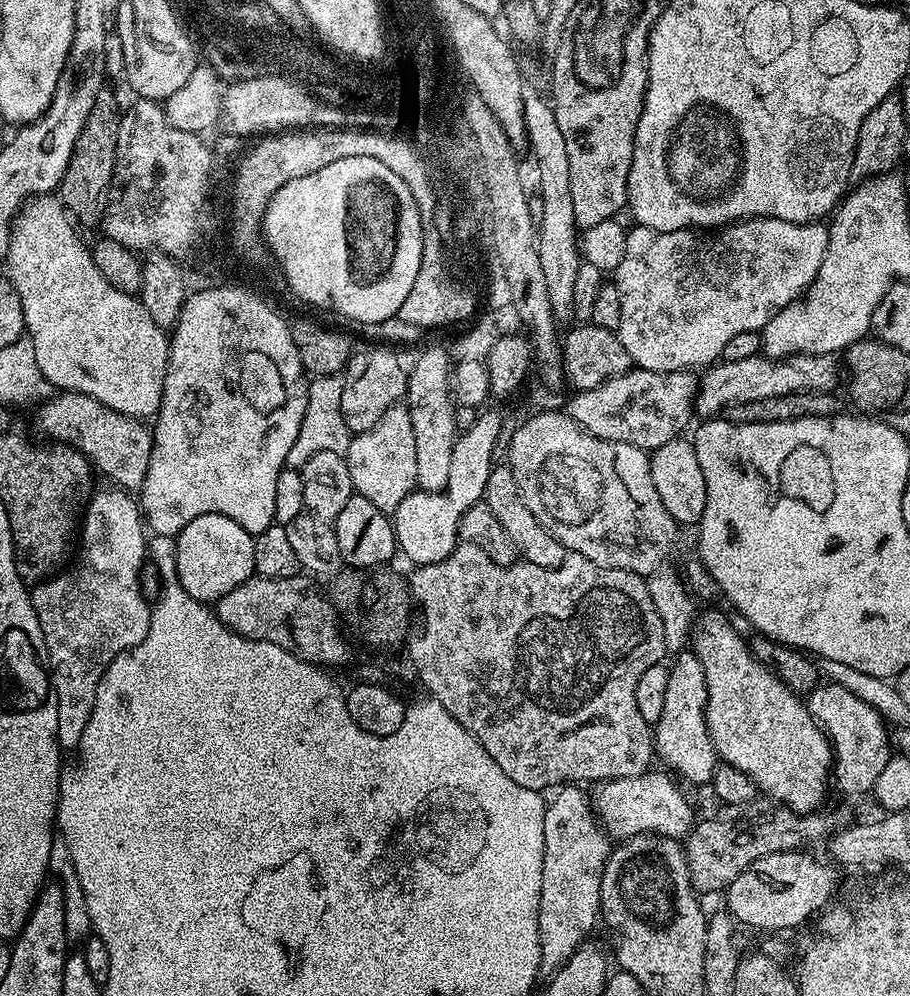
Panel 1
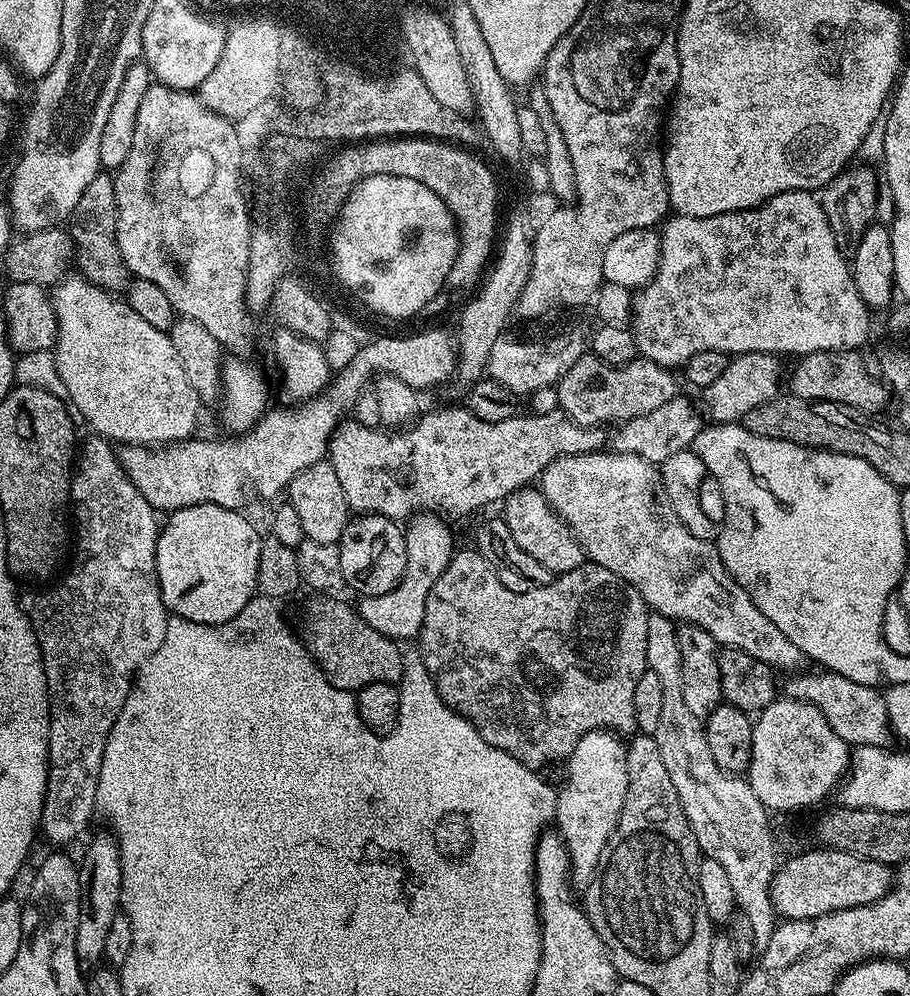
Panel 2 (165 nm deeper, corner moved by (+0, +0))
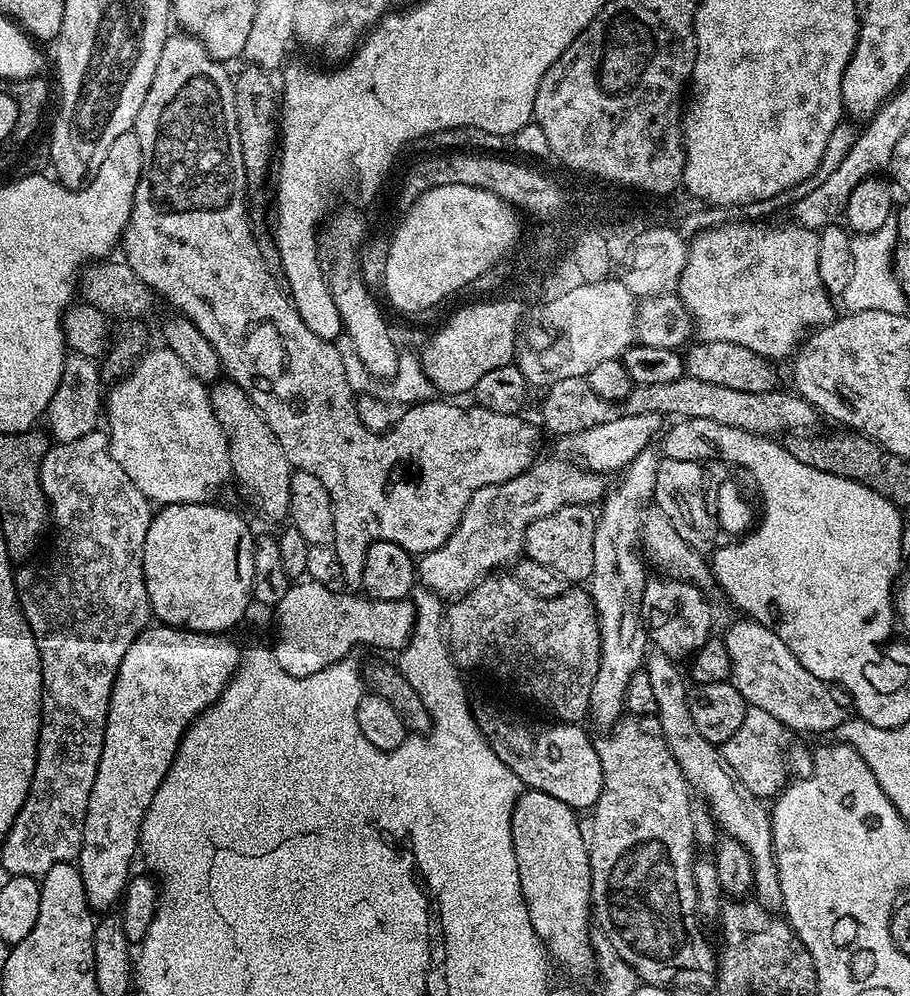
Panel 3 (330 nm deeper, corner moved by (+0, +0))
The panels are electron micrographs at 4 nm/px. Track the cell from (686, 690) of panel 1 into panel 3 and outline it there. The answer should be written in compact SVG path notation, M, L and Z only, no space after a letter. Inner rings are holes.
M675 578L649 579L644 585L642 594L642 610L640 616L648 629L651 647L657 652L664 652L677 662L691 657L713 635L712 608L697 585L687 580Z

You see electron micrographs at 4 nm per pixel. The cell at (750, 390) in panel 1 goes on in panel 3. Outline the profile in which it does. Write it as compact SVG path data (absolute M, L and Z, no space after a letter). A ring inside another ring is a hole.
M537 459L522 474L473 492L454 534L450 534L442 546L425 551L419 557L419 583L440 598L464 596L485 576L503 569L500 568L503 564L511 565L523 553L530 522L554 514L554 510L562 510L567 504L592 506L603 501L605 477L599 472L588 471L579 463L564 460Z

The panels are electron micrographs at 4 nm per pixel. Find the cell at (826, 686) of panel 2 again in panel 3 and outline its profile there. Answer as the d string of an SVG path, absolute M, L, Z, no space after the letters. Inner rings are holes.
M740 618L722 633L724 649L730 658L732 675L730 682L742 694L744 701L772 714L793 733L828 732L831 733L846 718L844 704L835 696L833 689L824 681L814 678L794 654L766 626L757 620Z

